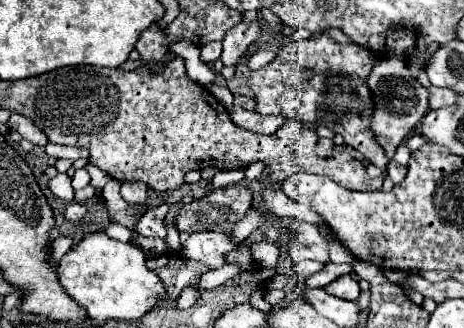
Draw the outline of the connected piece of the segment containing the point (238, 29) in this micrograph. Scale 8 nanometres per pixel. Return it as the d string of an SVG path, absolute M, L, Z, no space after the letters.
M239 22L237 26L233 26L225 38L223 38L223 54L221 54L221 62L223 66L235 66L247 52L247 48L255 42L259 34L259 22Z

